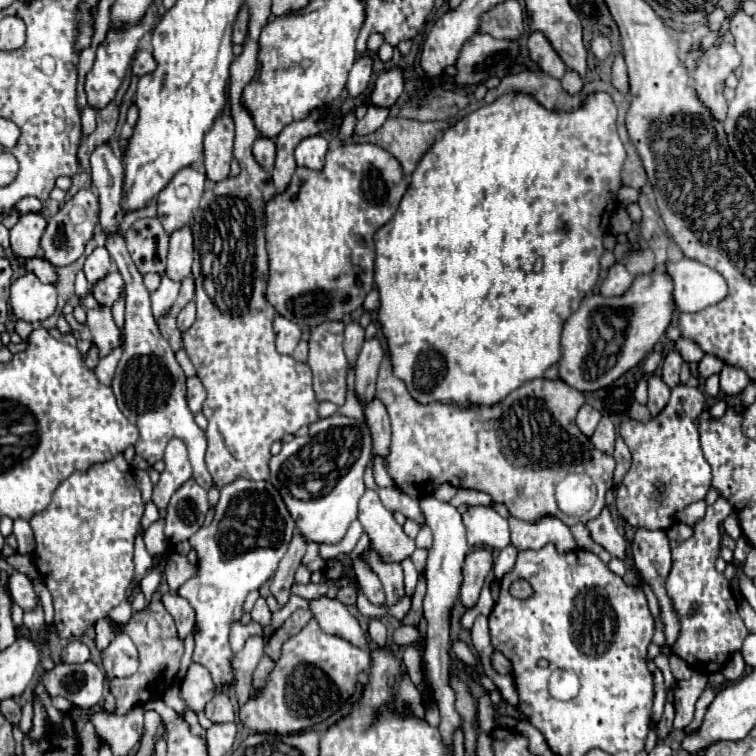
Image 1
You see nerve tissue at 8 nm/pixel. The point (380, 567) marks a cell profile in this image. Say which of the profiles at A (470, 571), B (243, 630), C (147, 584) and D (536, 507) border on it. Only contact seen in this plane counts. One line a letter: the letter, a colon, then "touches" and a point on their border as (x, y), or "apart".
A: apart
B: apart
C: apart
D: apart

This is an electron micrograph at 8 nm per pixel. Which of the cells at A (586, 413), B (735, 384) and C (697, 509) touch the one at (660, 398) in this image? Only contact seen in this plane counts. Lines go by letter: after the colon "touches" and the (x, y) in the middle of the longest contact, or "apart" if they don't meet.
A: apart
B: apart
C: apart

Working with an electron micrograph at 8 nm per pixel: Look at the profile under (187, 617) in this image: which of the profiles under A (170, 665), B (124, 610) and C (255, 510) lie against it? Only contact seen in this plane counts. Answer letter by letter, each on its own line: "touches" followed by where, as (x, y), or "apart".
A: touches (173, 620)
B: apart
C: touches (191, 607)

